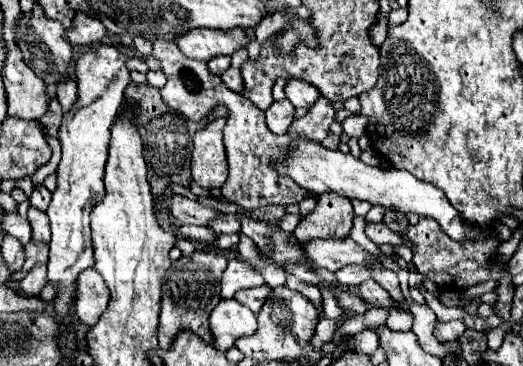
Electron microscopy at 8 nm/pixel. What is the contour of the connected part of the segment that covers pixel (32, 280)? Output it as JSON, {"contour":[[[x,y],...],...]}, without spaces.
{"contour":[[[36,263],[28,273],[26,277],[20,281],[20,289],[26,293],[26,295],[38,295],[40,289],[48,283],[46,279],[46,273],[44,273],[44,263]]]}

